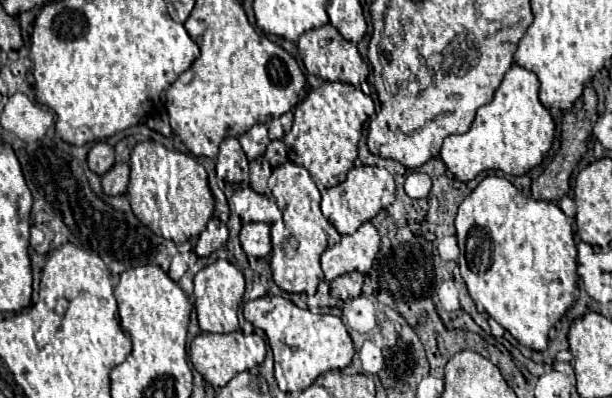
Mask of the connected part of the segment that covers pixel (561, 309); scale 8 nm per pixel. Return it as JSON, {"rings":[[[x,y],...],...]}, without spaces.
{"rings":[[[487,176],[459,206],[455,218],[456,238],[459,240],[459,268],[467,284],[469,296],[481,304],[511,336],[531,348],[547,350],[547,334],[555,322],[571,308],[577,290],[577,244],[571,220],[553,202],[533,200],[519,192],[509,180]]]}

